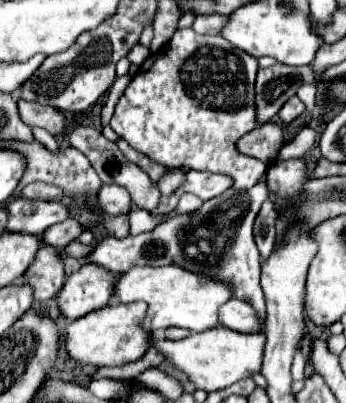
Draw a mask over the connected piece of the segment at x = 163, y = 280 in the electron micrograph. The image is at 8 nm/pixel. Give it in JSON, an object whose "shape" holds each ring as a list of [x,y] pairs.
{"shape":[[[134,266],[128,272],[120,274],[120,278],[116,280],[114,298],[118,302],[144,300],[148,304],[148,312],[140,322],[142,330],[146,332],[158,334],[160,330],[166,330],[170,326],[198,332],[218,324],[216,320],[218,306],[230,300],[230,286],[224,286],[222,282],[210,282],[210,278],[200,278],[198,274],[190,274],[188,270],[182,270],[178,266],[164,266],[164,268]]]}

